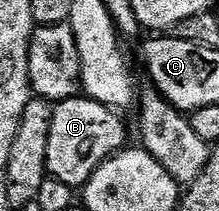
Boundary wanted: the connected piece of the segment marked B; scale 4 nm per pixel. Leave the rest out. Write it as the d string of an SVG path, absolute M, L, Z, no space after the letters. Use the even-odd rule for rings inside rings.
M89 97L65 99L62 103L53 104L52 129L48 129L48 157L46 158L46 174L56 181L64 181L64 185L75 189L86 186L86 182L96 173L96 169L106 159L111 159L127 146L126 127L117 110L105 107Z

